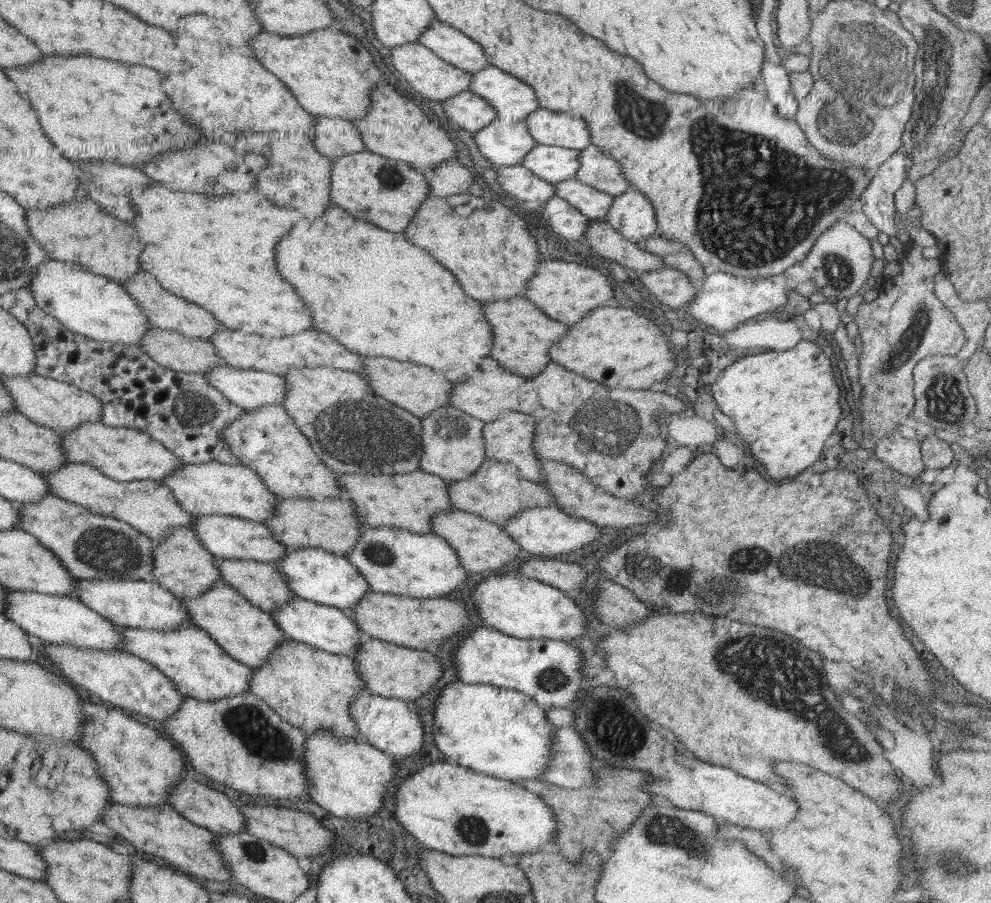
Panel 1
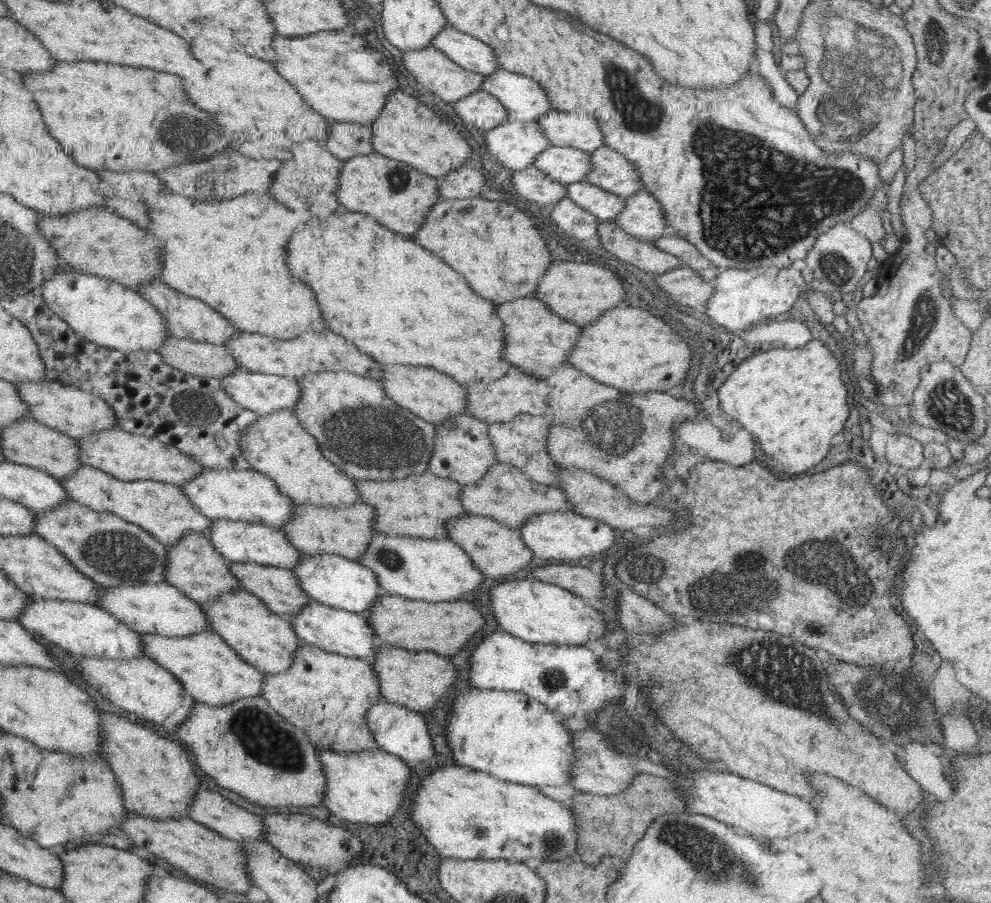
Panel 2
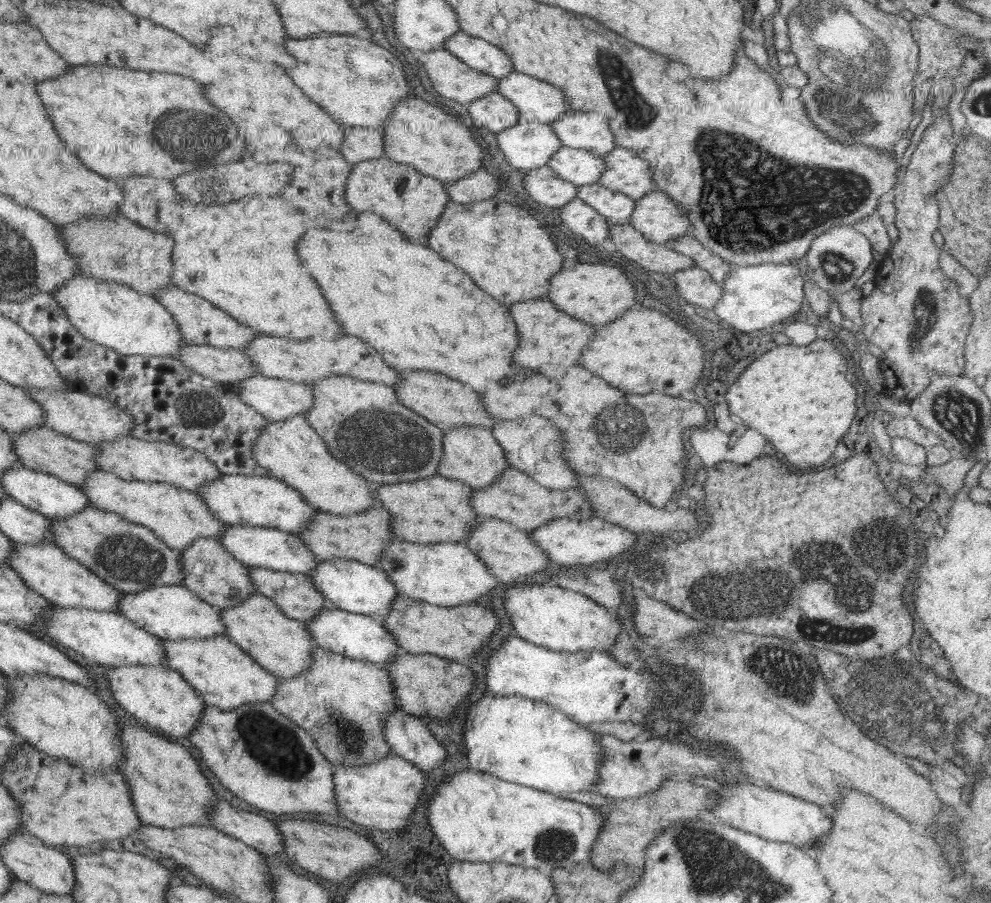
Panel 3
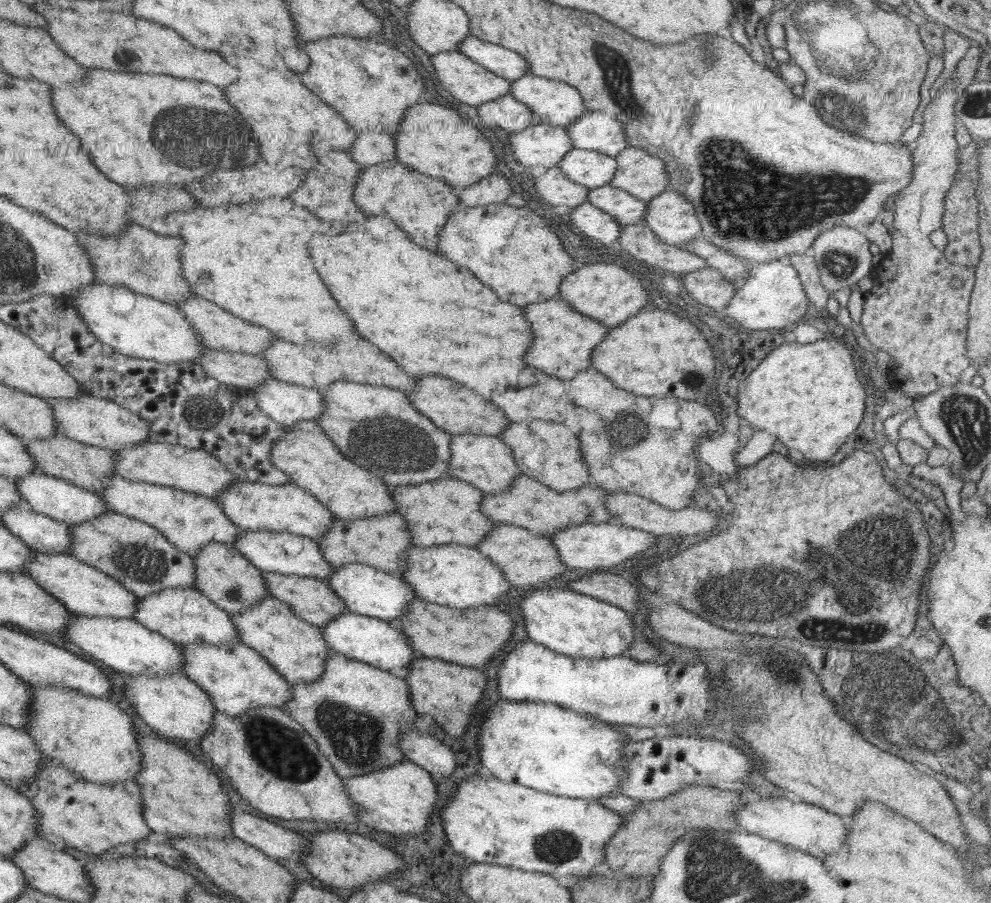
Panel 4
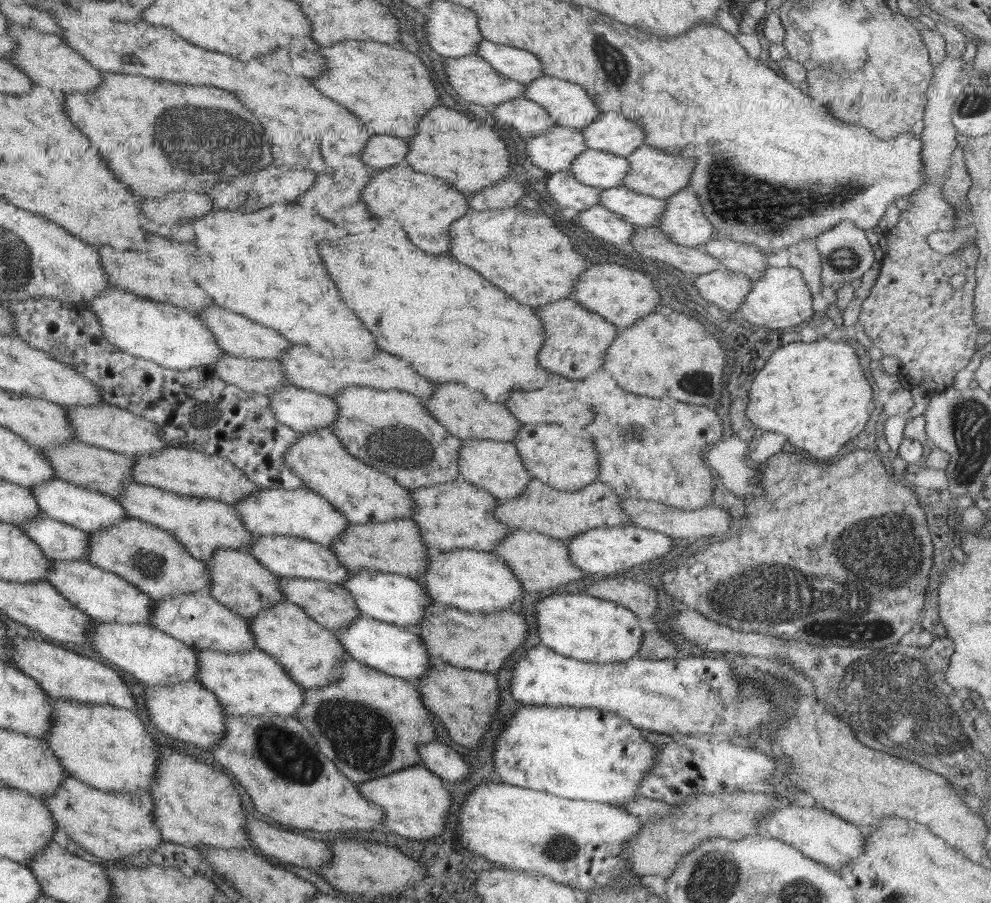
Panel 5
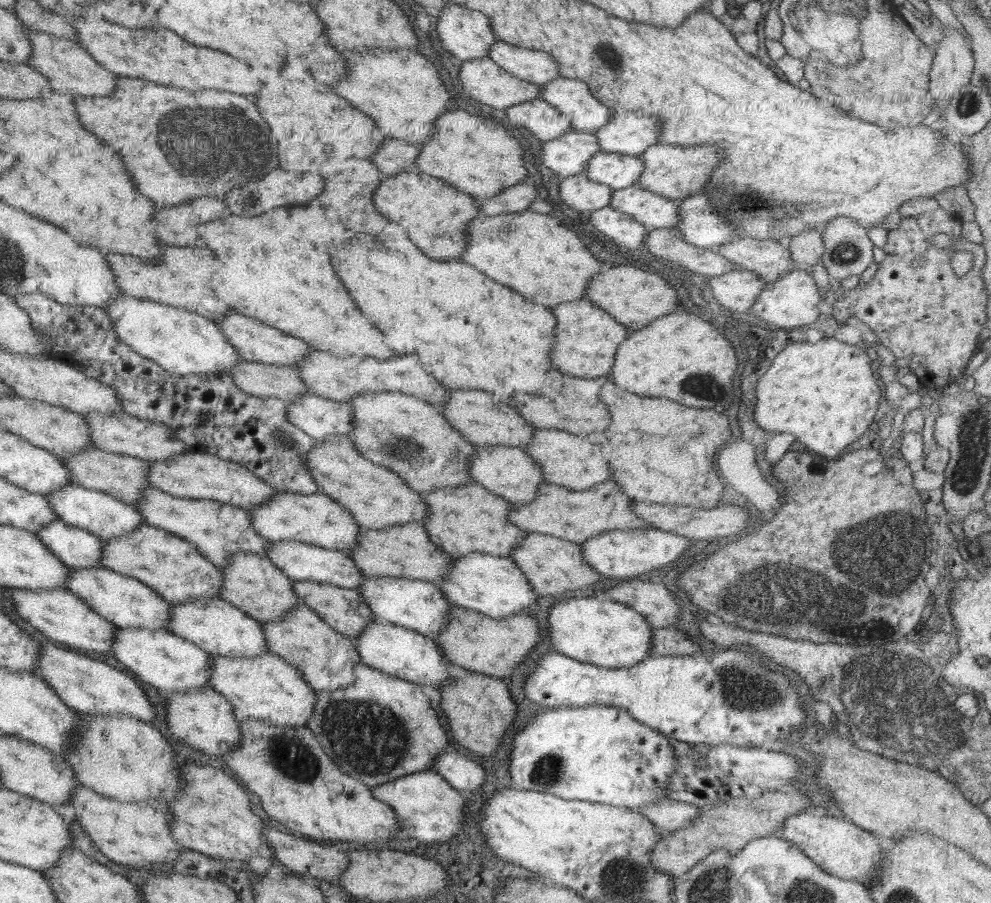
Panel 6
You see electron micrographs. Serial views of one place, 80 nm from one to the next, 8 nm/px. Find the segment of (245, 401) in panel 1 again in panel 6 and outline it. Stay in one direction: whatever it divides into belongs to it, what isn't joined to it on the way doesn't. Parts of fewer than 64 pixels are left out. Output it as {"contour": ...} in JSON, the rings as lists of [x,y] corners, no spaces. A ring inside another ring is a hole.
{"contour":[[[308,392],[302,394],[296,402],[287,403],[286,418],[312,439],[329,440],[332,436],[347,436],[348,432],[353,430],[352,422],[354,420],[351,419],[351,408],[349,407],[345,401],[327,400]]]}

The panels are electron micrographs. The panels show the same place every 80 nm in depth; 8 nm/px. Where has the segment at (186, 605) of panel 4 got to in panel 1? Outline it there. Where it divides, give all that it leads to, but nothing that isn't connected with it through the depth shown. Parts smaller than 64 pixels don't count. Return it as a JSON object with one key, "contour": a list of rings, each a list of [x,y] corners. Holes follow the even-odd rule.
{"contour":[[[76,578],[74,596],[89,610],[103,615],[111,624],[121,628],[153,629],[173,631],[177,627],[189,626],[187,612],[180,598],[171,594],[155,580],[89,580]]]}

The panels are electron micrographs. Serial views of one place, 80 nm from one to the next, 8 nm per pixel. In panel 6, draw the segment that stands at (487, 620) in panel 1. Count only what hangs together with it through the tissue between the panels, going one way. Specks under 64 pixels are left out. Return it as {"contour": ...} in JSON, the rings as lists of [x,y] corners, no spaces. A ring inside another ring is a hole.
{"contour":[[[589,594],[556,597],[551,608],[547,608],[546,619],[549,648],[577,662],[627,668],[643,660],[651,645],[653,629],[645,622],[643,615],[617,601],[601,602]]]}

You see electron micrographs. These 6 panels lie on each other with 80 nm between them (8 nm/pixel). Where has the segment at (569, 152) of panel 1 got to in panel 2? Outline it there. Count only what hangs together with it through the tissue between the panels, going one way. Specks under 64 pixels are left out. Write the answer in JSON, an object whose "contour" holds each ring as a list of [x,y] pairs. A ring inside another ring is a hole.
{"contour":[[[549,146],[537,154],[531,167],[554,181],[571,184],[583,181],[591,169],[589,153],[567,147]]]}

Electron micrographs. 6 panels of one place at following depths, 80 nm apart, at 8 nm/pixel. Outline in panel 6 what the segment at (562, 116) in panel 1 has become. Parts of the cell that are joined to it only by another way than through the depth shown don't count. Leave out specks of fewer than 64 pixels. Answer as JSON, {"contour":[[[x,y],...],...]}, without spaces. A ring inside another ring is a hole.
{"contour":[[[612,113],[610,121],[595,131],[595,144],[600,152],[637,157],[655,145],[660,123],[649,114]]]}

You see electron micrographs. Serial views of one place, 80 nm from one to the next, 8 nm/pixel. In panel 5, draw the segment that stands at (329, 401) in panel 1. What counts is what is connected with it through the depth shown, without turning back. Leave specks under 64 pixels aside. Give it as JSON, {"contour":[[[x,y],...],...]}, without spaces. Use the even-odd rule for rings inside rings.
{"contour":[[[346,386],[332,399],[337,408],[336,420],[328,426],[352,457],[389,475],[395,483],[408,490],[437,485],[459,478],[458,456],[462,442],[431,418],[419,399],[400,390],[375,390],[373,387]]]}

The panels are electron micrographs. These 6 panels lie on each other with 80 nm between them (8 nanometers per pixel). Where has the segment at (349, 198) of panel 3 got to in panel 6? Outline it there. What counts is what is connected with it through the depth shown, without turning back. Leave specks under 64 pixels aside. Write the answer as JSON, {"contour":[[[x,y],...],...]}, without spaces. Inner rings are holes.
{"contour":[[[418,171],[385,176],[373,192],[375,210],[399,224],[413,238],[411,242],[431,258],[459,258],[467,246],[466,224],[480,214],[476,198]]]}

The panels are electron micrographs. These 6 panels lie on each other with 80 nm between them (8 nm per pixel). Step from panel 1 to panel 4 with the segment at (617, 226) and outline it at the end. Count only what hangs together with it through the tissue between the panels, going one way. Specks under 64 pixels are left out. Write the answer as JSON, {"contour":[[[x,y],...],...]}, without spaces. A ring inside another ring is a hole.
{"contour":[[[665,190],[647,203],[642,222],[661,242],[681,247],[701,238],[701,225],[694,214],[694,206],[679,194]]]}

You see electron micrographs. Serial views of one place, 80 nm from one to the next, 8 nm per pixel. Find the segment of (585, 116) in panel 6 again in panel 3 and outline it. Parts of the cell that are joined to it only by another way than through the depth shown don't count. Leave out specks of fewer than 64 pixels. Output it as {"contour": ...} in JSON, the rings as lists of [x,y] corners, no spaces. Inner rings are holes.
{"contour":[[[515,70],[507,76],[498,79],[496,92],[510,100],[520,114],[519,119],[527,123],[536,122],[549,125],[558,116],[570,110],[570,104],[566,101],[563,89],[556,88],[552,84],[547,84],[538,78]]]}

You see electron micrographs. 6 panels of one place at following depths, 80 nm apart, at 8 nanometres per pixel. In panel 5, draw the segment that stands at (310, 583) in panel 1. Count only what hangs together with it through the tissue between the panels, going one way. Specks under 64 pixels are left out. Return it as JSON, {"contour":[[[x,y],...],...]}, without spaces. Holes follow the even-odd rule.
{"contour":[[[377,570],[350,572],[347,580],[339,585],[351,593],[362,616],[407,629],[415,629],[421,625],[423,611],[432,602],[426,594],[425,587],[416,579]]]}

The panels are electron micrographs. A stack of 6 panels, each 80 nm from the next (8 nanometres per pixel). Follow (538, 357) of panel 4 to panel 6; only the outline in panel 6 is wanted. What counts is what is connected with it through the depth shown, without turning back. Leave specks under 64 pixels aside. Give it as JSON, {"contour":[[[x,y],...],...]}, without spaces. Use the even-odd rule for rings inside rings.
{"contour":[[[587,300],[563,302],[553,308],[553,316],[557,320],[553,352],[551,352],[553,368],[577,378],[595,378],[607,374],[614,359],[613,354],[619,342],[627,338],[629,330],[613,322],[609,314],[605,314],[597,306],[591,306]]]}

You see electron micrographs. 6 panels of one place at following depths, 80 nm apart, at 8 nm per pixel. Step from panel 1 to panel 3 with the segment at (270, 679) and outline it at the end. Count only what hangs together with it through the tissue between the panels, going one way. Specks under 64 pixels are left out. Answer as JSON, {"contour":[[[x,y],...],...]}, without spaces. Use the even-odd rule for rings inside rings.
{"contour":[[[313,648],[309,653],[312,659],[310,668],[299,677],[289,680],[277,680],[275,694],[269,702],[279,714],[285,715],[291,722],[297,723],[314,740],[315,747],[332,766],[361,766],[375,763],[390,754],[385,744],[384,716],[391,710],[399,709],[393,693],[391,680],[384,666],[369,661],[344,658],[323,649]]]}

